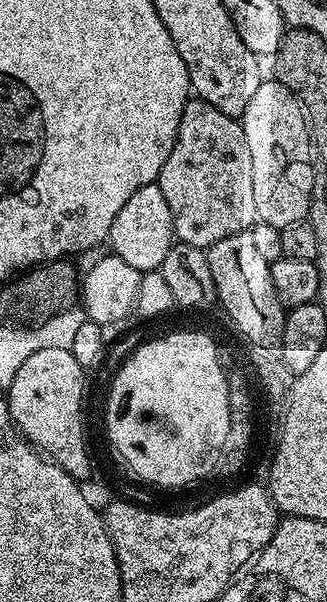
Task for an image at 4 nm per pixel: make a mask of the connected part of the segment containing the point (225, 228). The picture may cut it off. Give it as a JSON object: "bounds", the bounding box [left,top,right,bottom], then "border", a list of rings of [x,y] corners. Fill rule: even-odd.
{"bounds":[156,97,258,249],"border":[[[191,97],[185,103],[175,145],[167,161],[163,161],[156,185],[167,201],[167,209],[171,209],[174,236],[192,247],[207,249],[215,245],[215,241],[250,230],[258,222],[255,188],[251,185],[251,149],[247,149],[247,137],[241,128],[240,118],[232,119],[227,117],[227,113],[219,113],[215,105],[207,105],[207,101],[202,99]]]}

